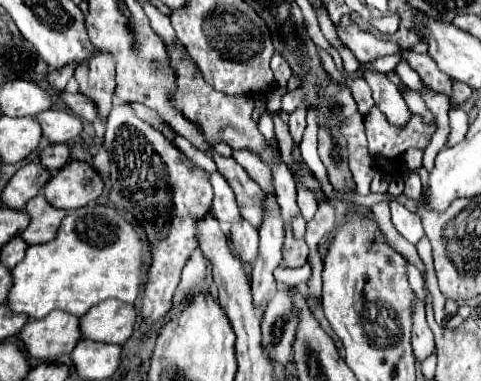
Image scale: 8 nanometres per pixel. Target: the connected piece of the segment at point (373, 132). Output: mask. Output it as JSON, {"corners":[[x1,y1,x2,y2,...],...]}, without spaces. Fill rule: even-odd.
{"corners":[[372,106,364,116,364,126,370,152,374,152,376,160,386,158,392,164,396,164,394,158,400,158,408,148,426,147,438,128,436,120,426,122,418,114,412,114,404,128,392,126,378,106]]}

